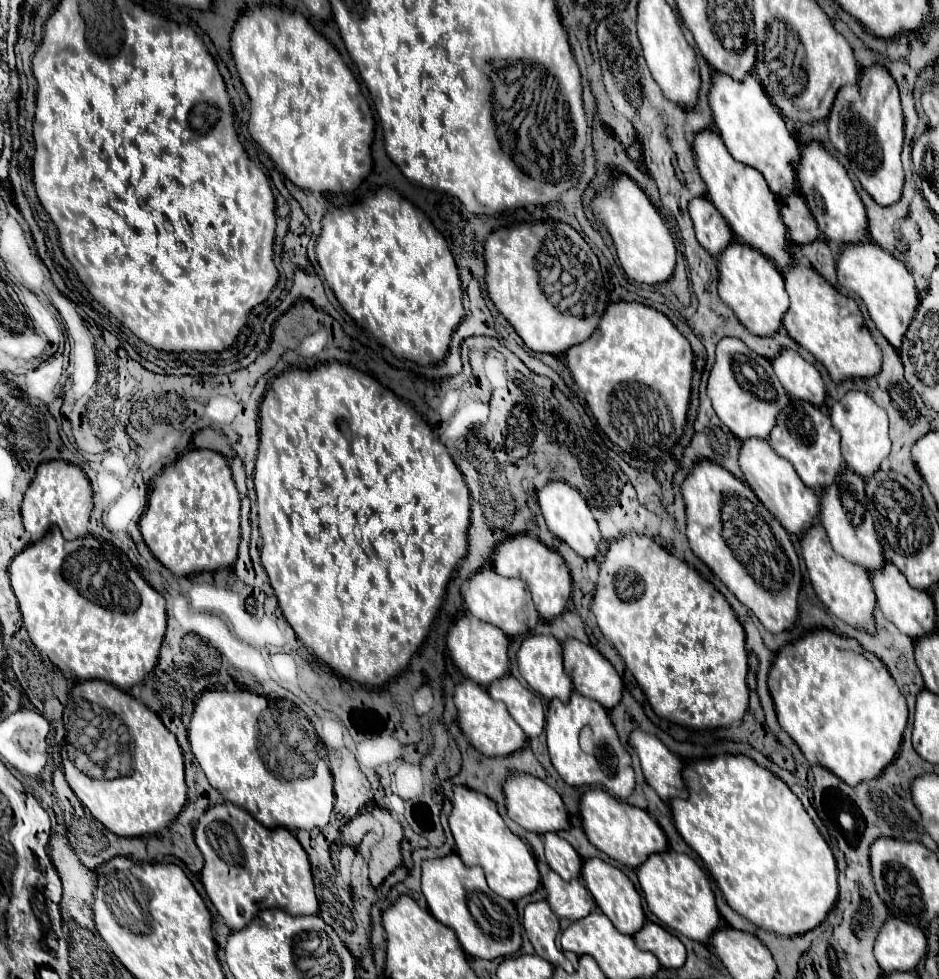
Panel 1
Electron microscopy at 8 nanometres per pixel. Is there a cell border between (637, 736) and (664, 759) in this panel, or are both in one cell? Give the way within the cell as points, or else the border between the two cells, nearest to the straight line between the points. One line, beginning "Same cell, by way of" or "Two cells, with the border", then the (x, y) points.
Same cell, by way of (652, 748)

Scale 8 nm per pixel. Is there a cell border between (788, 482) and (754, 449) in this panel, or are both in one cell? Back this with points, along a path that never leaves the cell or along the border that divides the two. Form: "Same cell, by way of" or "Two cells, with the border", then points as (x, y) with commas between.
Same cell, by way of (774, 465)

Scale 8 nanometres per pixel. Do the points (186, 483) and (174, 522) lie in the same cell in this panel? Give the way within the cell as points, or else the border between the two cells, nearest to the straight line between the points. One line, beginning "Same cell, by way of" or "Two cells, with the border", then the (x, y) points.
Same cell, by way of (176, 509)

